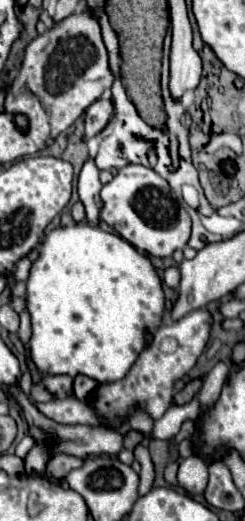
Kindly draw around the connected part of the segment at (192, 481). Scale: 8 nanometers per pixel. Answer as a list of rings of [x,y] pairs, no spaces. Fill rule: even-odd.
[[[190,456],[180,462],[178,484],[192,496],[202,494],[208,484],[208,464],[200,456]]]

